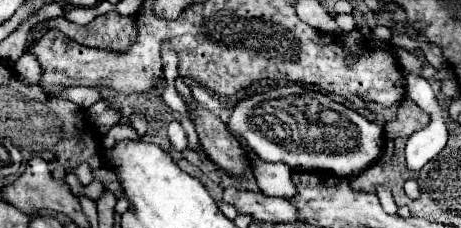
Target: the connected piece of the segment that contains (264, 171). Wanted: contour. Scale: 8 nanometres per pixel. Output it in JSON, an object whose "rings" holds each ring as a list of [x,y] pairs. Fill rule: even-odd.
{"rings":[[[241,142],[241,146],[249,154],[249,158],[253,160],[253,174],[255,174],[257,184],[259,184],[263,194],[281,196],[281,198],[287,198],[287,200],[291,200],[297,194],[293,180],[291,180],[291,168],[289,166],[261,162],[243,142]]]}

